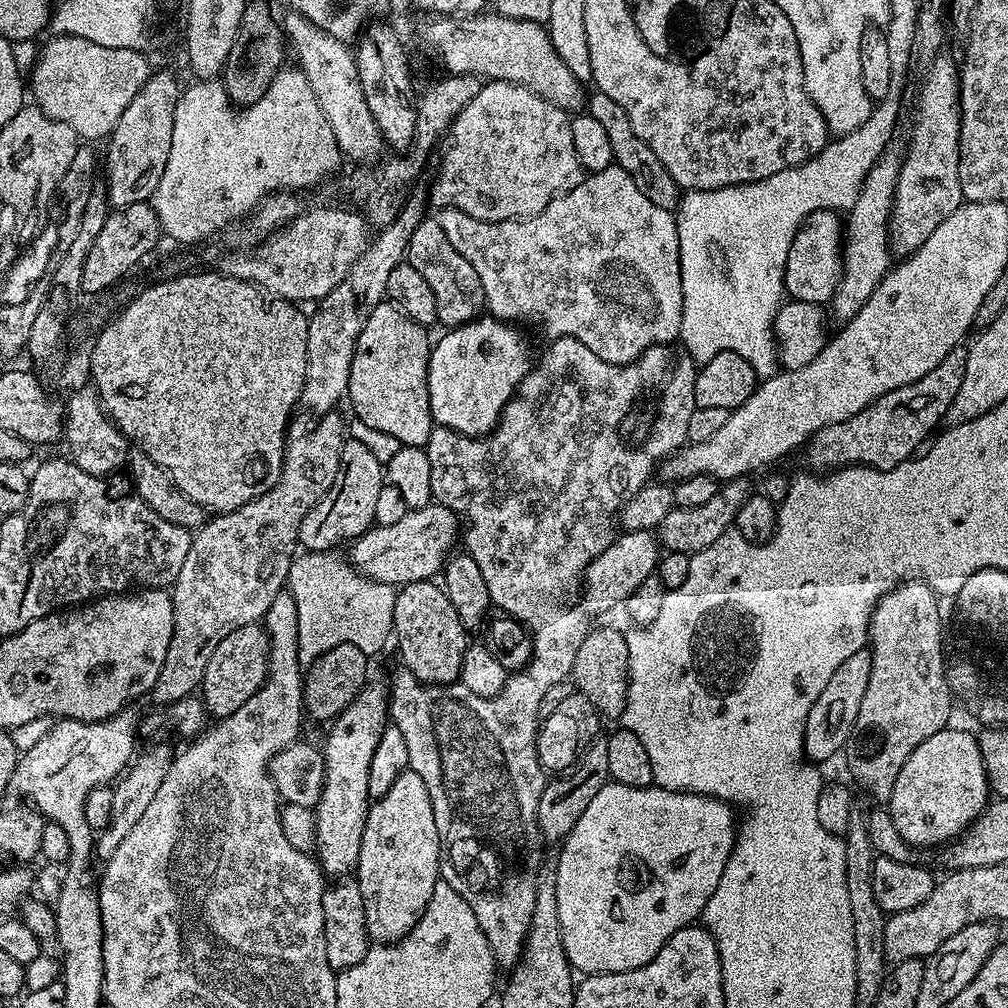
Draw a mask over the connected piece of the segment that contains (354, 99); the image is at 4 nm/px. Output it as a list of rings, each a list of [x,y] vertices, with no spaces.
[[[285,12],[282,27],[287,43],[300,59],[298,67],[306,74],[322,114],[330,122],[330,130],[334,130],[341,153],[360,164],[379,161],[386,152],[384,135],[378,130],[378,122],[374,122],[374,114],[370,114],[353,49],[345,41],[326,34],[326,30],[318,30],[318,26],[314,26],[314,22],[307,20],[301,12]]]

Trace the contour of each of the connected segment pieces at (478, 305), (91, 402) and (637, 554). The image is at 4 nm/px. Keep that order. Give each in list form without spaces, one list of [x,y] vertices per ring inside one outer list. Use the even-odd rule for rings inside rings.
[[[426,218],[418,230],[414,230],[412,241],[408,243],[406,263],[414,266],[414,270],[418,270],[418,274],[430,282],[430,290],[434,290],[434,302],[438,302],[436,318],[441,325],[444,323],[445,329],[468,324],[485,311],[484,291],[478,273],[470,262],[466,262],[466,258],[462,258],[462,254],[458,254],[458,250],[454,250],[454,246],[450,246],[446,230],[442,230],[434,218]]]
[[[91,386],[78,389],[66,400],[62,440],[68,443],[67,455],[72,463],[78,466],[78,470],[86,470],[86,474],[91,476],[104,478],[127,465],[130,441],[120,433],[120,427],[105,412],[100,397]]]
[[[621,531],[588,563],[588,569],[582,577],[582,607],[585,613],[608,612],[611,608],[619,609],[646,578],[650,578],[656,571],[656,563],[660,560],[662,549],[657,537],[652,532]]]

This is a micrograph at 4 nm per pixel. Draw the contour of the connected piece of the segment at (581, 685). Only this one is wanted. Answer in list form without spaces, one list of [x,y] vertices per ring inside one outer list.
[[[593,627],[582,638],[578,654],[574,657],[574,666],[570,680],[575,691],[594,706],[594,710],[605,721],[619,721],[626,710],[628,697],[628,674],[632,670],[632,655],[628,649],[628,637],[616,628]]]

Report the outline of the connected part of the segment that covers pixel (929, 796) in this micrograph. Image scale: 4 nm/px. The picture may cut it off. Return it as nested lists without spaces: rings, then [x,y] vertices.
[[[949,726],[930,734],[906,758],[892,796],[886,801],[898,834],[914,847],[927,850],[943,846],[962,835],[990,803],[986,768],[982,766],[980,741],[975,735]]]

